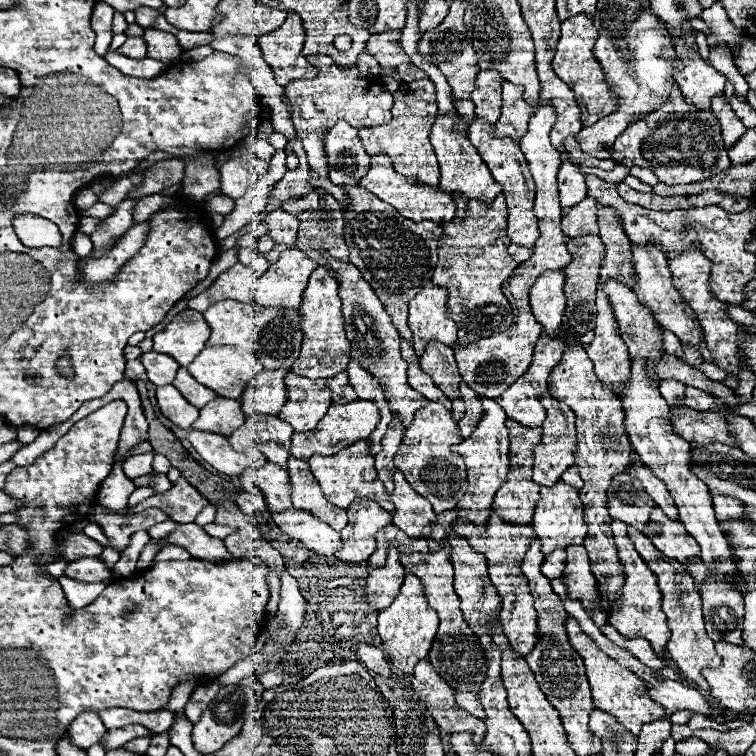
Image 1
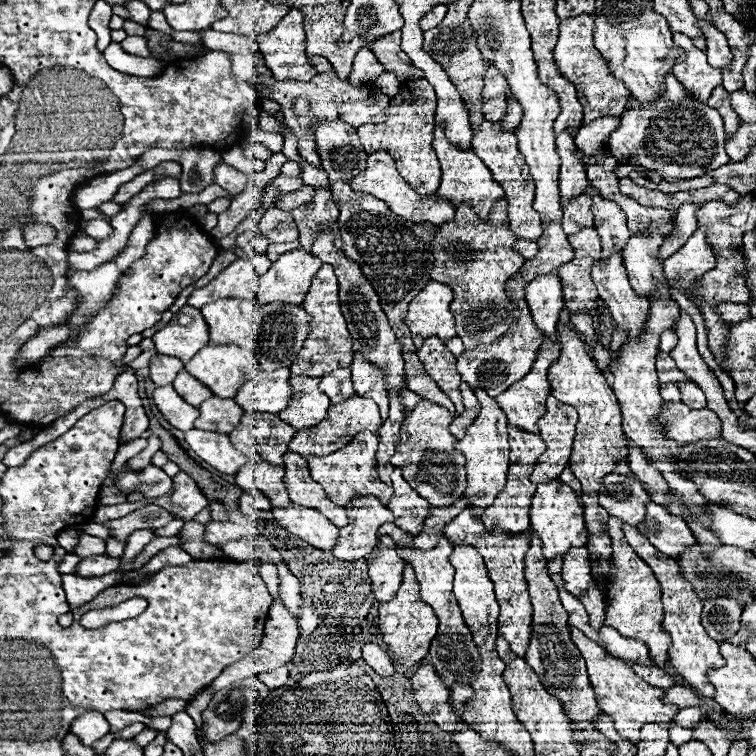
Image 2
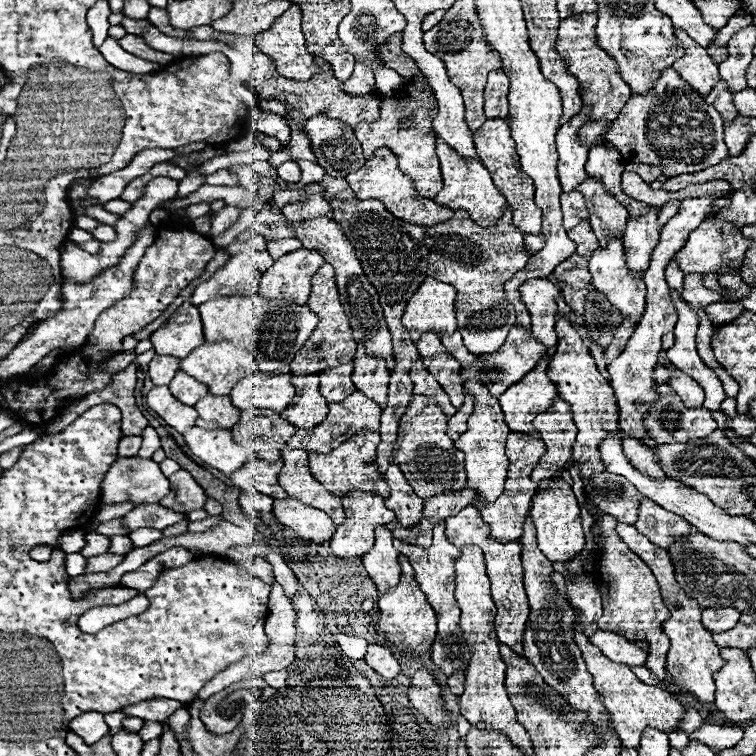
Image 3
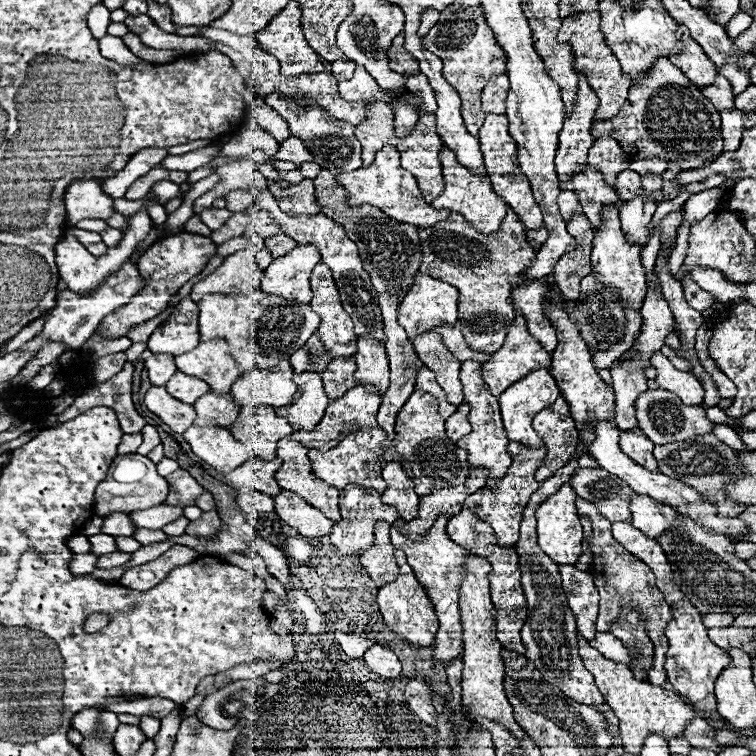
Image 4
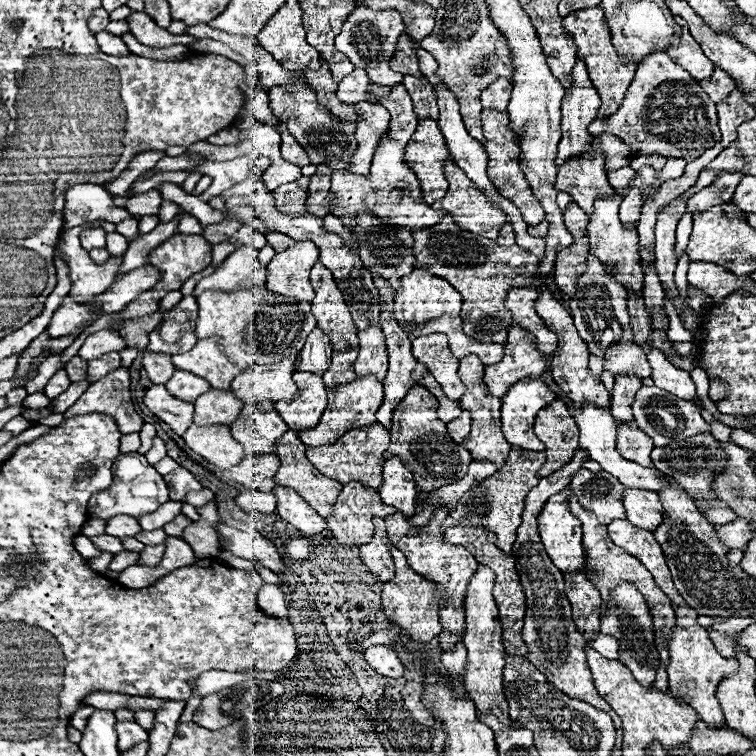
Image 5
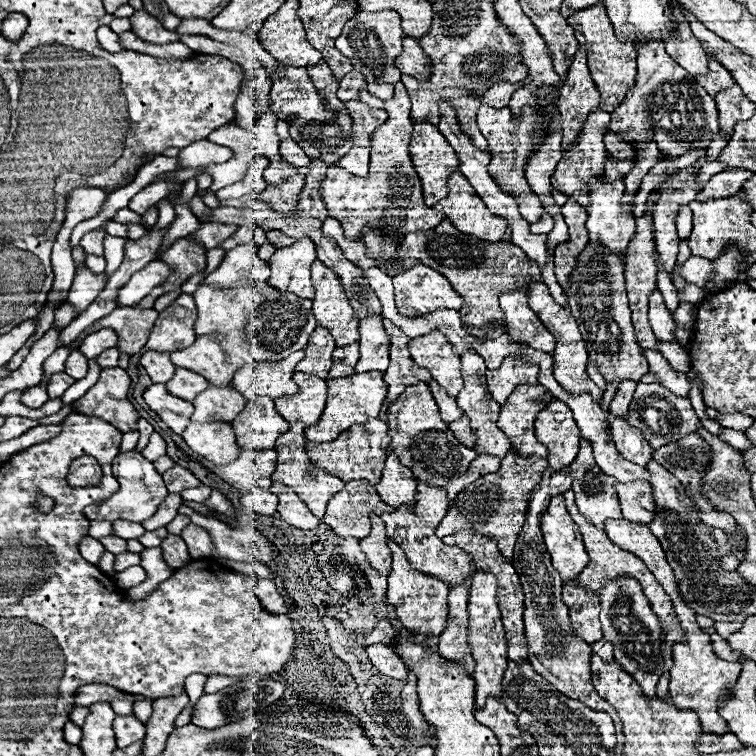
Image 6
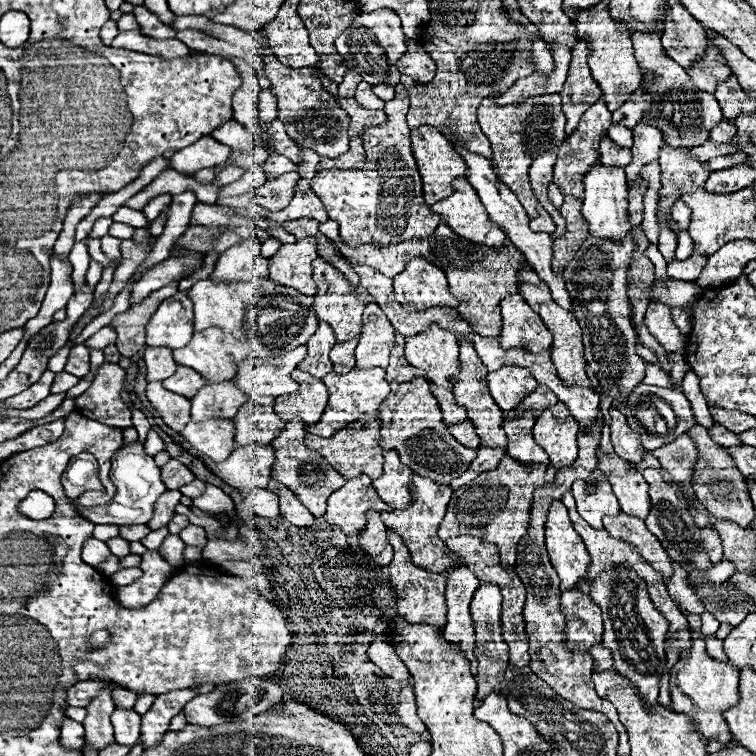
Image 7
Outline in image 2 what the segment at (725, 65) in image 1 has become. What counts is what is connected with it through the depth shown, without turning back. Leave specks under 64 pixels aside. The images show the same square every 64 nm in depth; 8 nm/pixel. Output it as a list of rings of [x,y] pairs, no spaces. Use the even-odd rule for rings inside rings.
[[[698,18],[698,26],[706,34],[706,44],[708,44],[706,56],[708,56],[708,62],[712,66],[720,68],[720,70],[728,68],[732,64],[732,52],[728,48],[726,36],[722,32],[718,32],[712,24],[706,24],[706,20],[700,20]]]

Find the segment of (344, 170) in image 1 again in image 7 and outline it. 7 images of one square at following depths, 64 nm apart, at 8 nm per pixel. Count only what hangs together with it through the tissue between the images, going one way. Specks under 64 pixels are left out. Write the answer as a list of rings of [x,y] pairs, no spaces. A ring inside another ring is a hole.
[[[266,46],[264,50],[264,72],[272,82],[270,90],[278,100],[278,118],[286,124],[288,136],[300,146],[318,152],[322,158],[338,158],[340,154],[346,154],[350,142],[346,134],[350,118],[340,106],[336,106],[336,100],[326,90],[322,90],[322,84],[318,82],[318,76],[312,74],[312,68],[284,66],[270,54]]]

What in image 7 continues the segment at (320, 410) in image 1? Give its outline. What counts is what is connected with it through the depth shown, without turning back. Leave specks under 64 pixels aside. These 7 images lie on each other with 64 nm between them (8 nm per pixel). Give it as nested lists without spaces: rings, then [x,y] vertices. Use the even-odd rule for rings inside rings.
[[[294,370],[292,378],[300,384],[300,390],[294,394],[284,394],[276,398],[274,410],[282,420],[290,422],[294,418],[314,424],[322,416],[322,410],[328,402],[328,388],[320,378],[314,378],[312,374],[306,374],[302,370]]]

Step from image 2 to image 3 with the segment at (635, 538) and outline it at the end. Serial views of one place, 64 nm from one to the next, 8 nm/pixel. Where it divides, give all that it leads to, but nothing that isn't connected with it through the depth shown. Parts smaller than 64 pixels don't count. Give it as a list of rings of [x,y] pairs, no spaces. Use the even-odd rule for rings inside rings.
[[[620,522],[616,526],[616,530],[618,530],[618,536],[630,546],[630,550],[634,550],[634,554],[638,554],[652,568],[652,572],[660,584],[664,604],[670,610],[670,618],[662,624],[662,628],[670,636],[670,642],[672,642],[670,650],[668,650],[668,660],[666,660],[666,670],[672,676],[672,684],[678,690],[696,696],[696,700],[700,700],[700,702],[714,702],[712,674],[716,670],[720,670],[726,664],[726,660],[720,658],[720,646],[714,644],[712,634],[708,630],[704,630],[704,626],[700,624],[700,614],[702,614],[700,604],[696,600],[688,598],[686,592],[676,582],[674,564],[672,564],[670,554],[666,550],[658,550],[658,546],[654,546],[642,534],[638,534],[638,530],[632,524]]]

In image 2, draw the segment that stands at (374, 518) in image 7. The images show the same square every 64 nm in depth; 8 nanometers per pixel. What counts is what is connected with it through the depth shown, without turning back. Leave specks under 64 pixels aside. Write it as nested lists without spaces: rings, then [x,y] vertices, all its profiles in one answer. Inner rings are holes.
[[[382,536],[382,544],[378,546],[378,550],[380,554],[368,560],[368,576],[376,602],[384,604],[394,598],[398,586],[402,584],[404,560],[396,554],[396,544],[394,540],[390,540],[390,536]]]

